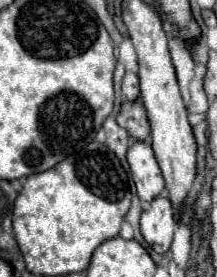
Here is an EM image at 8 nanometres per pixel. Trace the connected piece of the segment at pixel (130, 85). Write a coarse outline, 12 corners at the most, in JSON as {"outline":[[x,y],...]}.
{"outline":[[133,73],[123,77],[127,101],[139,99],[139,79]]}

